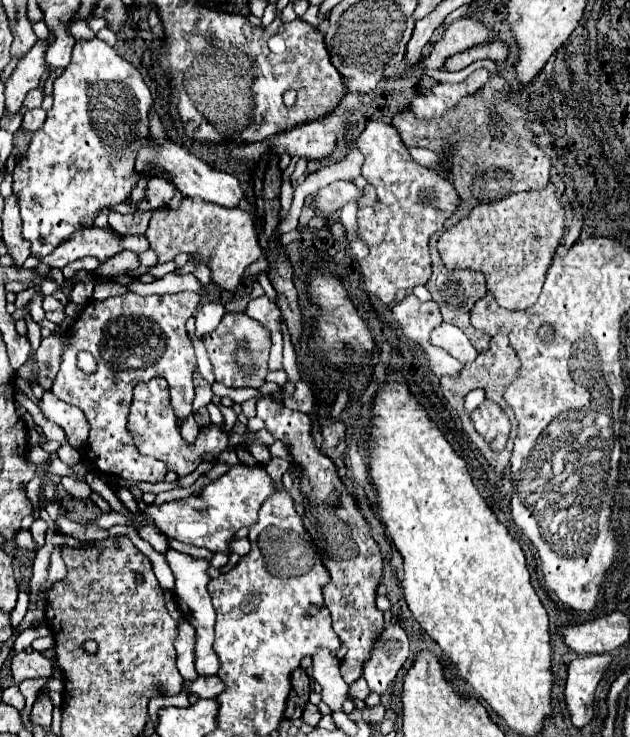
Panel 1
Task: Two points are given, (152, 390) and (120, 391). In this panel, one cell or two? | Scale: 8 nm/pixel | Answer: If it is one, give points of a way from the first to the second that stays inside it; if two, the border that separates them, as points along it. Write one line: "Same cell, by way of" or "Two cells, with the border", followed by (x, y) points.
Two cells, with the border (128, 431), (127, 419), (133, 399), (133, 389), (138, 383), (148, 382), (155, 377), (162, 377), (168, 381), (170, 402), (176, 413), (177, 422)

